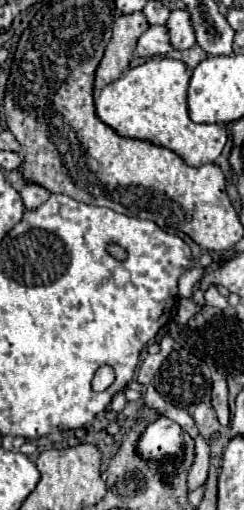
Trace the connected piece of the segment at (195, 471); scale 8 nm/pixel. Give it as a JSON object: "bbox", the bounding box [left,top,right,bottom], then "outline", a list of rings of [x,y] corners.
{"bbox":[188,437,210,491],"outline":[[[196,437],[194,439],[194,447],[196,447],[196,455],[194,455],[194,463],[188,471],[188,491],[198,489],[200,485],[204,485],[206,475],[208,475],[208,461],[210,461],[210,449],[208,449],[208,441],[204,441],[204,437]]]}

